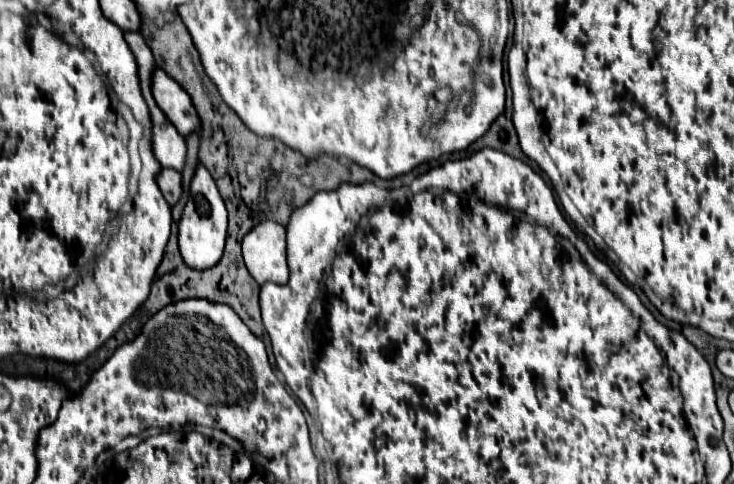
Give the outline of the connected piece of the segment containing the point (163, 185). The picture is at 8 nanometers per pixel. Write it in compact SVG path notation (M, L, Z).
M162 169L158 175L156 175L156 183L164 195L164 199L174 205L180 195L182 195L182 177L178 171L174 169Z

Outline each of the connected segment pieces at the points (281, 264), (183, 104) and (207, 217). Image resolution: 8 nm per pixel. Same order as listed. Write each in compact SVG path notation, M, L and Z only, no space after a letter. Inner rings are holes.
M264 221L256 225L242 239L242 255L250 275L258 285L268 281L278 285L288 283L286 229L280 223Z
M154 69L154 101L170 119L170 123L174 123L180 135L198 131L200 119L190 97L162 69Z
M198 163L190 191L188 191L188 201L182 211L182 219L178 223L178 247L184 263L192 269L210 269L218 263L224 251L226 243L226 227L228 227L228 213L224 207L224 201L218 193L218 187L212 179L212 175Z

